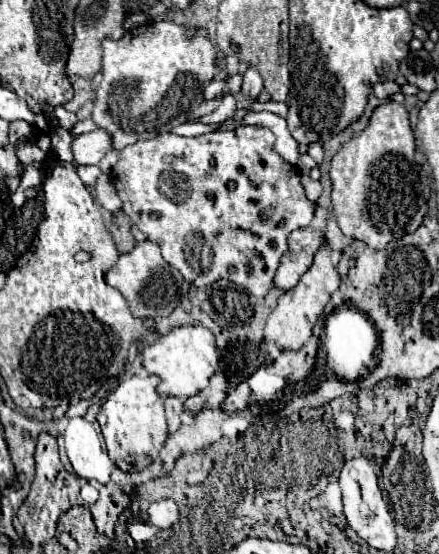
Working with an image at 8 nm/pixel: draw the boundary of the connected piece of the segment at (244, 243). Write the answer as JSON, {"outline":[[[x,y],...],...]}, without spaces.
{"outline":[[[238,127],[236,131],[216,131],[216,133],[208,133],[208,135],[200,135],[200,137],[178,137],[174,133],[162,133],[160,137],[152,137],[148,141],[136,141],[132,145],[126,145],[120,151],[118,163],[112,167],[110,171],[110,179],[122,199],[122,209],[124,213],[132,219],[132,223],[152,241],[160,247],[164,261],[168,261],[172,267],[176,267],[182,277],[194,285],[194,287],[206,287],[218,279],[228,279],[234,285],[240,285],[244,289],[248,289],[252,295],[256,297],[264,297],[270,287],[272,287],[272,277],[278,269],[278,261],[280,257],[286,253],[286,237],[288,233],[292,233],[298,227],[306,227],[312,221],[314,215],[314,203],[306,199],[304,189],[300,185],[300,177],[296,167],[292,167],[290,163],[286,163],[274,145],[274,133],[266,127]]]}

